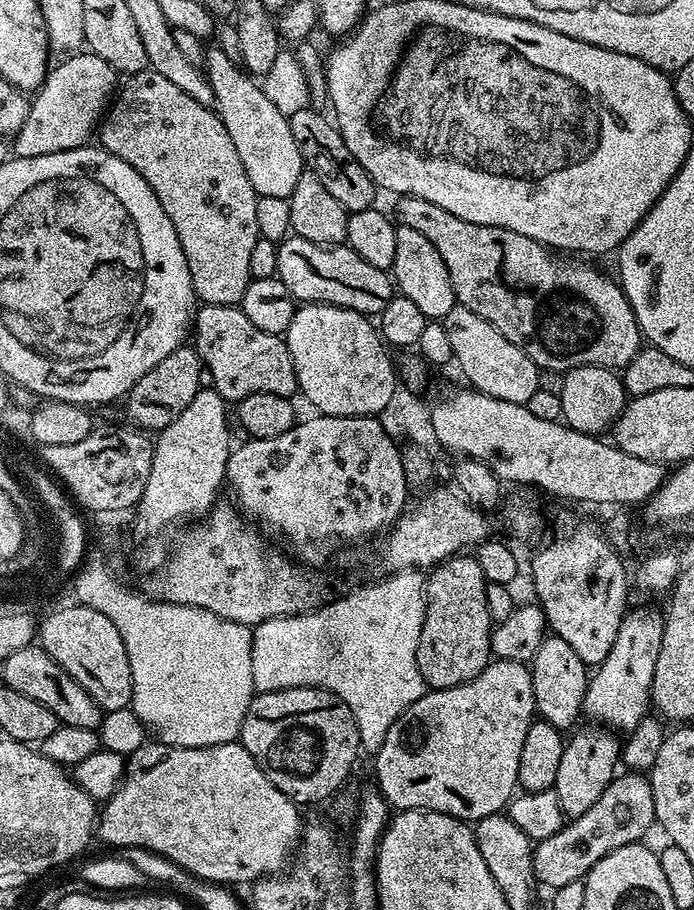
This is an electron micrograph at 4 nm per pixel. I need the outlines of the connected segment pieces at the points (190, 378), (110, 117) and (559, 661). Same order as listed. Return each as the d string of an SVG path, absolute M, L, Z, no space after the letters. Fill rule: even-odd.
M185 346L174 350L174 354L166 354L166 358L162 358L162 362L154 366L154 370L142 374L142 378L138 378L138 382L134 382L128 392L128 416L133 420L129 421L140 430L159 430L170 426L170 422L174 422L174 418L178 418L178 414L182 414L182 410L190 406L190 398L194 398L194 394L200 391L200 376L202 380L200 355L195 347Z
M145 70L133 72L125 80L128 81L125 84L123 81L99 125L99 147L122 158L122 162L130 162L130 166L146 178L150 190L158 194L158 202L162 202L162 210L166 210L166 218L174 222L178 242L182 242L182 254L186 254L186 266L190 266L197 301L200 304L239 305L252 279L250 254L256 240L260 239L260 231L257 194L254 186L250 186L250 178L246 178L246 170L242 170L238 150L234 150L234 142L230 134L226 134L226 126L222 126L219 116L209 105L194 102L190 94L162 78L162 74Z
M548 634L545 635L543 642L532 656L530 667L536 716L550 722L550 726L561 730L575 729L577 727L576 719L581 719L584 711L584 699L590 675L589 665L584 664L582 658L578 658L578 654L574 654L570 642L562 642L562 638Z

